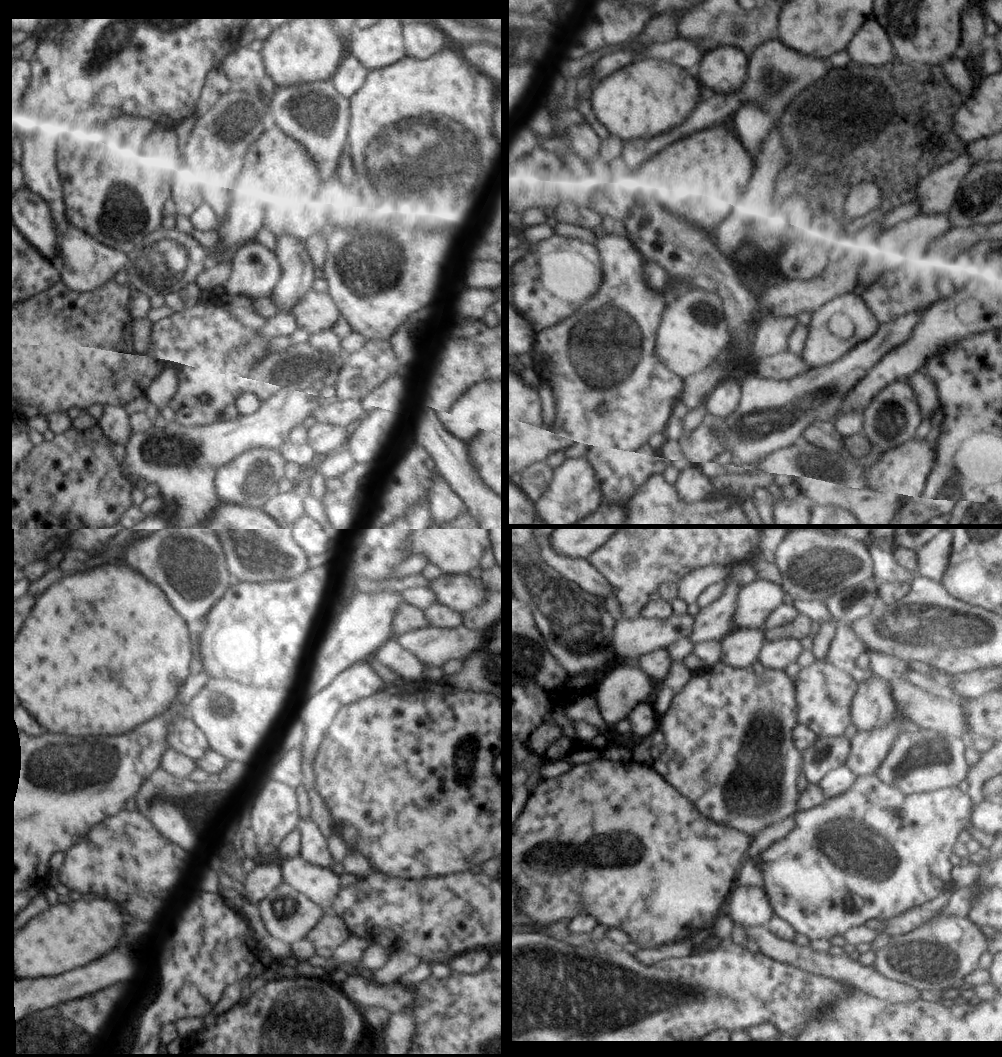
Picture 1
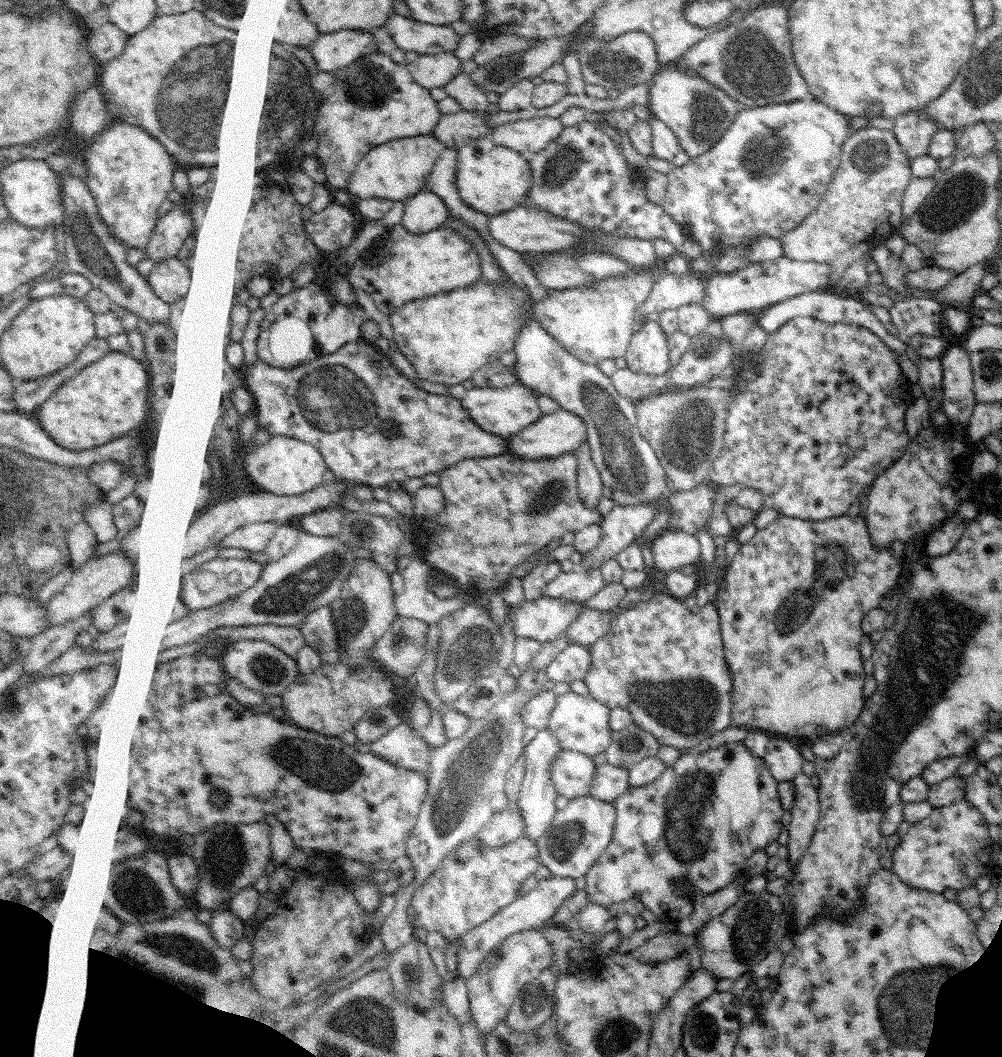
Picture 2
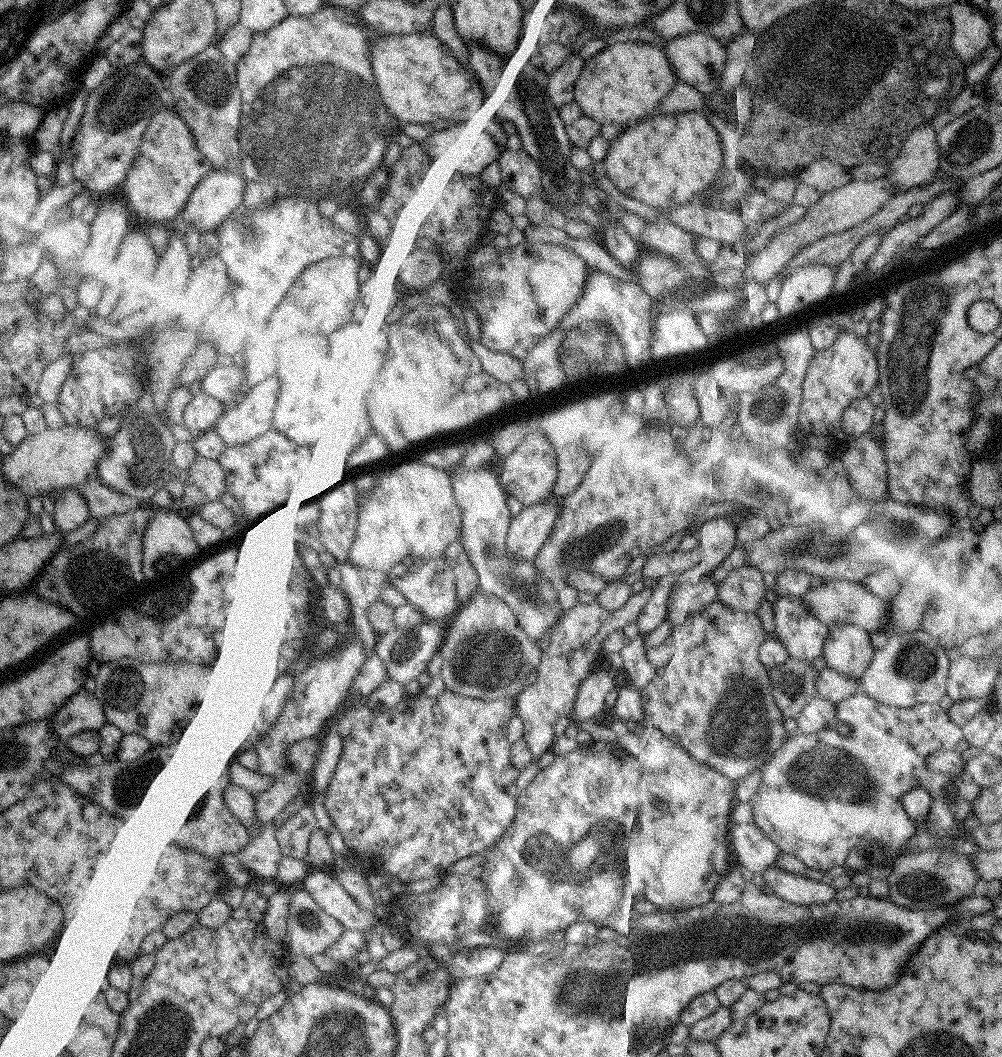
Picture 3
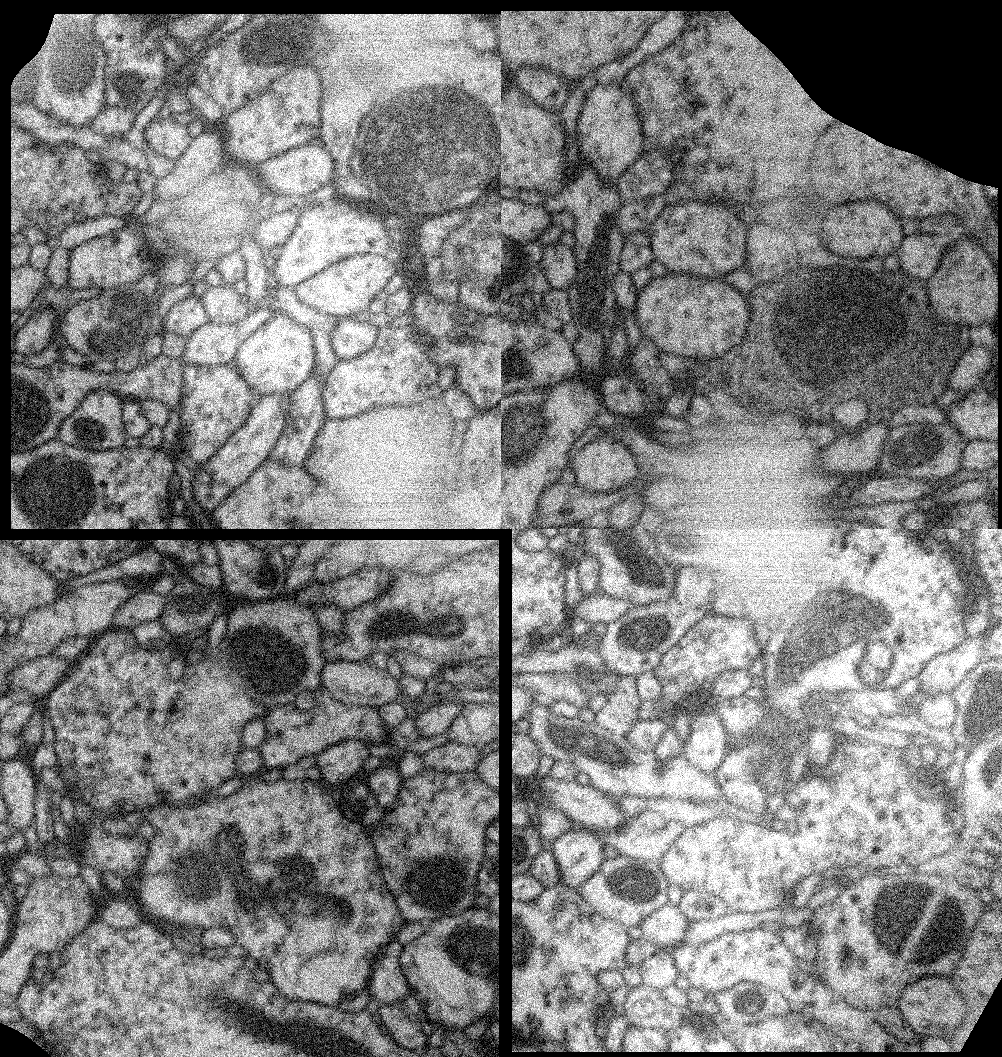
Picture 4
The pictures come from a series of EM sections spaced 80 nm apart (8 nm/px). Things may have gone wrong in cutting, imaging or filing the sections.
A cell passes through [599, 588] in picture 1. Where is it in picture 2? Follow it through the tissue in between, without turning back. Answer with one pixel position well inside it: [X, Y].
[590, 484]

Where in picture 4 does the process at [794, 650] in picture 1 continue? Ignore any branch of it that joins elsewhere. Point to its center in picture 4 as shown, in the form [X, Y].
[517, 756]

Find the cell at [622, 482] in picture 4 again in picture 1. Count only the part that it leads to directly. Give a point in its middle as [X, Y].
[693, 332]

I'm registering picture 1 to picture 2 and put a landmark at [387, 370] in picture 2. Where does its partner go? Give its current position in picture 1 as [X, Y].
[550, 378]

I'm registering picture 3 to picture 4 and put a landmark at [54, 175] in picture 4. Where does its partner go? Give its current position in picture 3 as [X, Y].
[6, 340]

